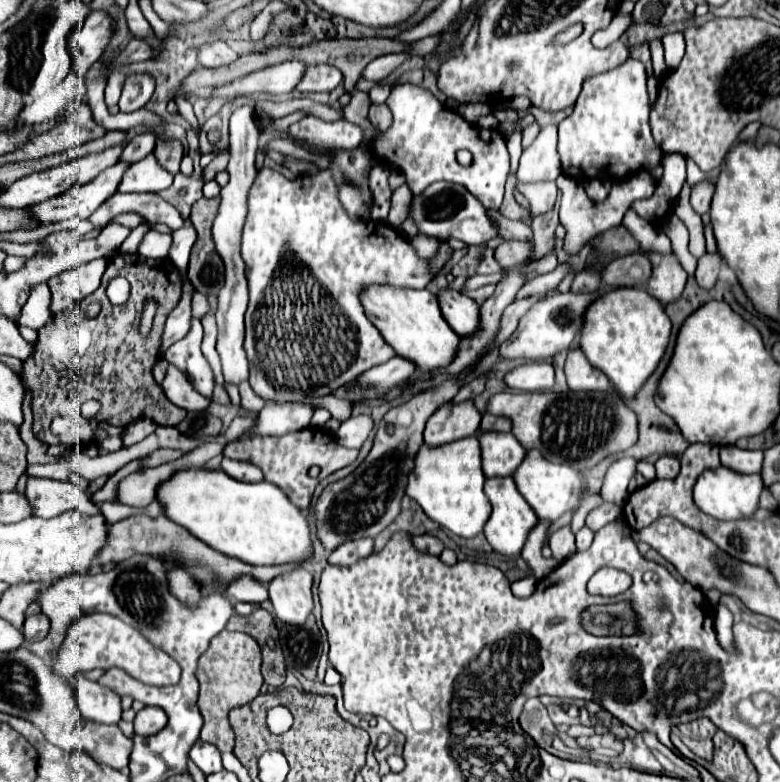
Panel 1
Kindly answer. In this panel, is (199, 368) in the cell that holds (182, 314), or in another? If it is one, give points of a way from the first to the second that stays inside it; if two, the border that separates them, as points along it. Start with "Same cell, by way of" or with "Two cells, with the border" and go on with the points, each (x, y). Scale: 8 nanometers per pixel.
Two cells, with the border (162, 356), (172, 344), (187, 336), (187, 333), (191, 330), (193, 318)

